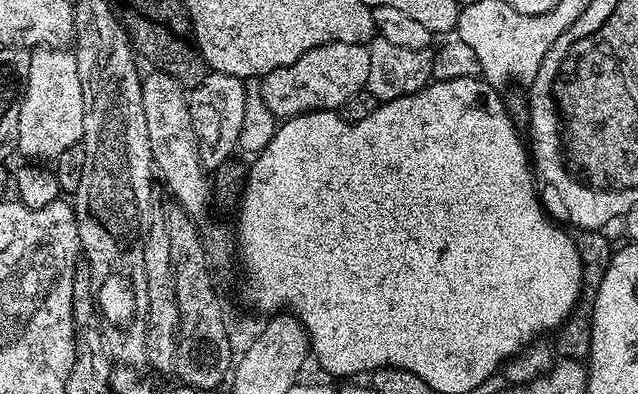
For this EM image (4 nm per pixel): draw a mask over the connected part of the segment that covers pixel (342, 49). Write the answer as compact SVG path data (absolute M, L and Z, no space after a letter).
M329 43L305 51L299 59L262 78L265 106L276 117L286 119L317 109L338 110L353 95L364 92L369 79L369 48L357 43Z

